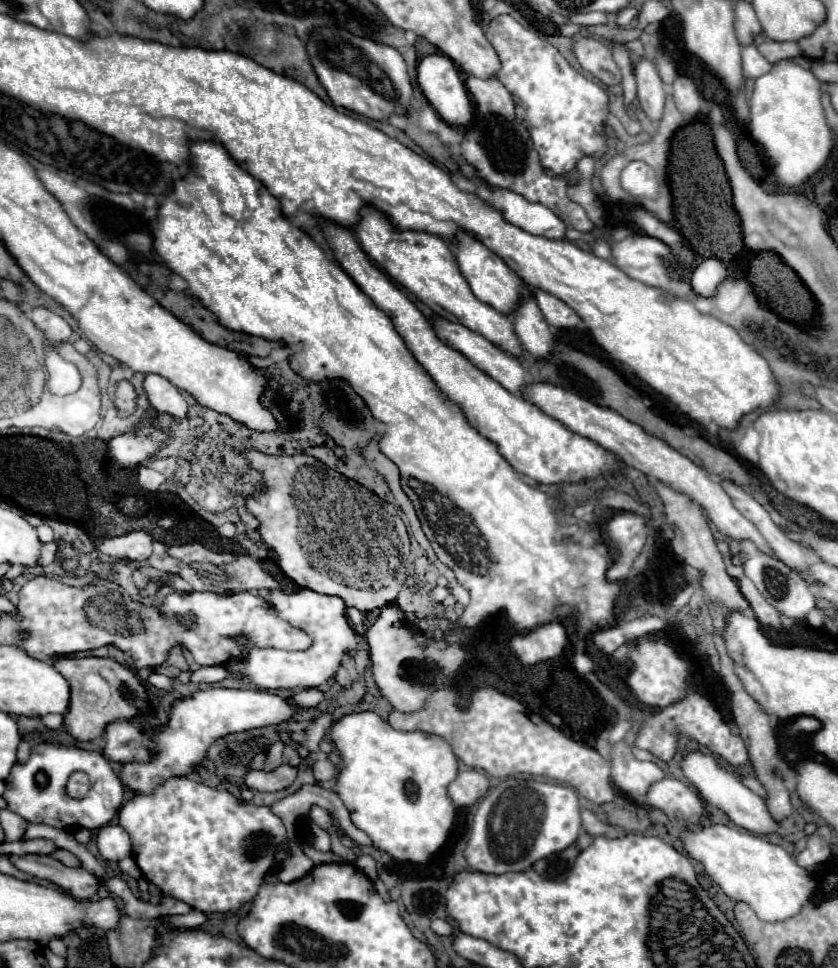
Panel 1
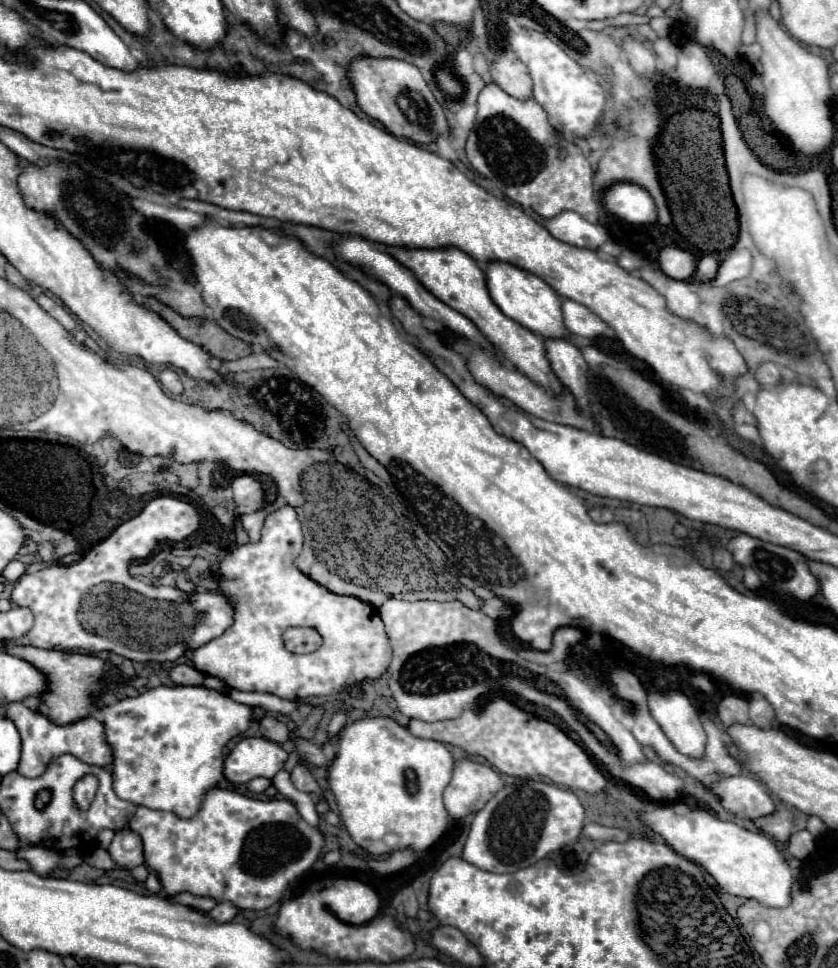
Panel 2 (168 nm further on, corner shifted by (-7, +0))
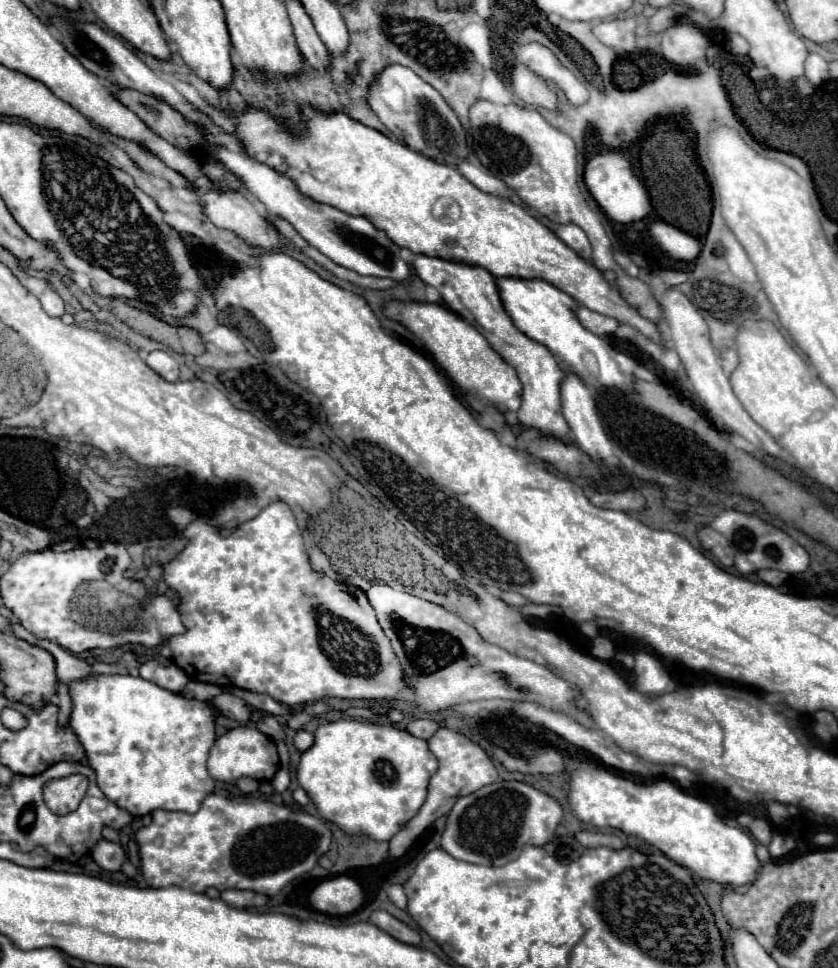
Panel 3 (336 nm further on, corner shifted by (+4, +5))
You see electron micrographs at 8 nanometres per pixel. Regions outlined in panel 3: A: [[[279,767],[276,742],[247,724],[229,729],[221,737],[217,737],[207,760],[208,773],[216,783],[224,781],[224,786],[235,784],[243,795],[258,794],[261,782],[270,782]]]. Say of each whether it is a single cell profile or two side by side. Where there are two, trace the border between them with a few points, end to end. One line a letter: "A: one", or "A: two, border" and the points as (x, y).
A: two, border (260, 782), (251, 776), (243, 776), (234, 783)

